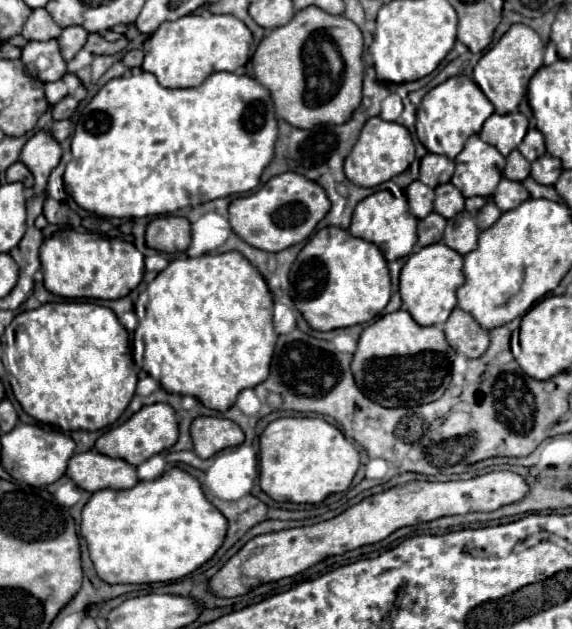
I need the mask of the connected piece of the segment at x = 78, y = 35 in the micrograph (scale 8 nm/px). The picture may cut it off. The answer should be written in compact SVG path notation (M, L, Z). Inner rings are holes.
M69 26L61 32L57 42L59 42L61 54L63 54L65 60L71 60L83 48L83 44L87 40L87 34L89 32L85 32L85 28L81 28L81 26Z

